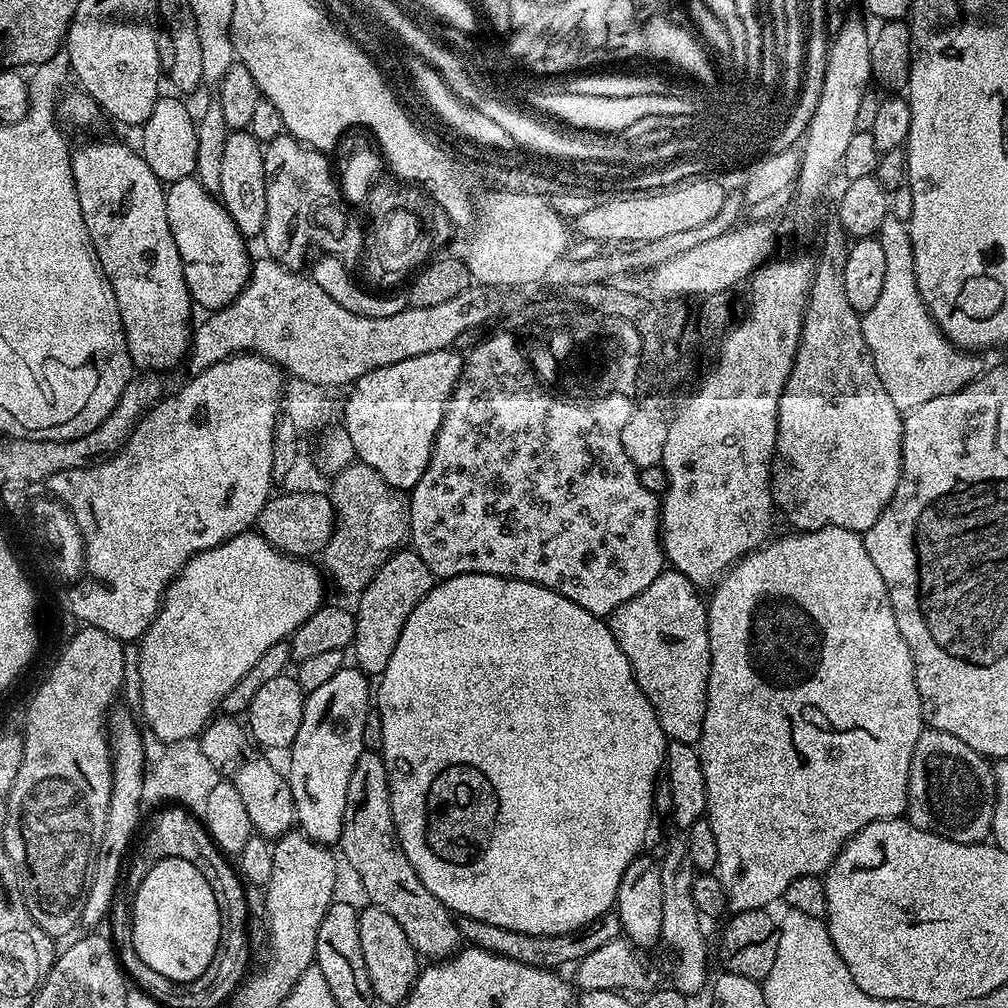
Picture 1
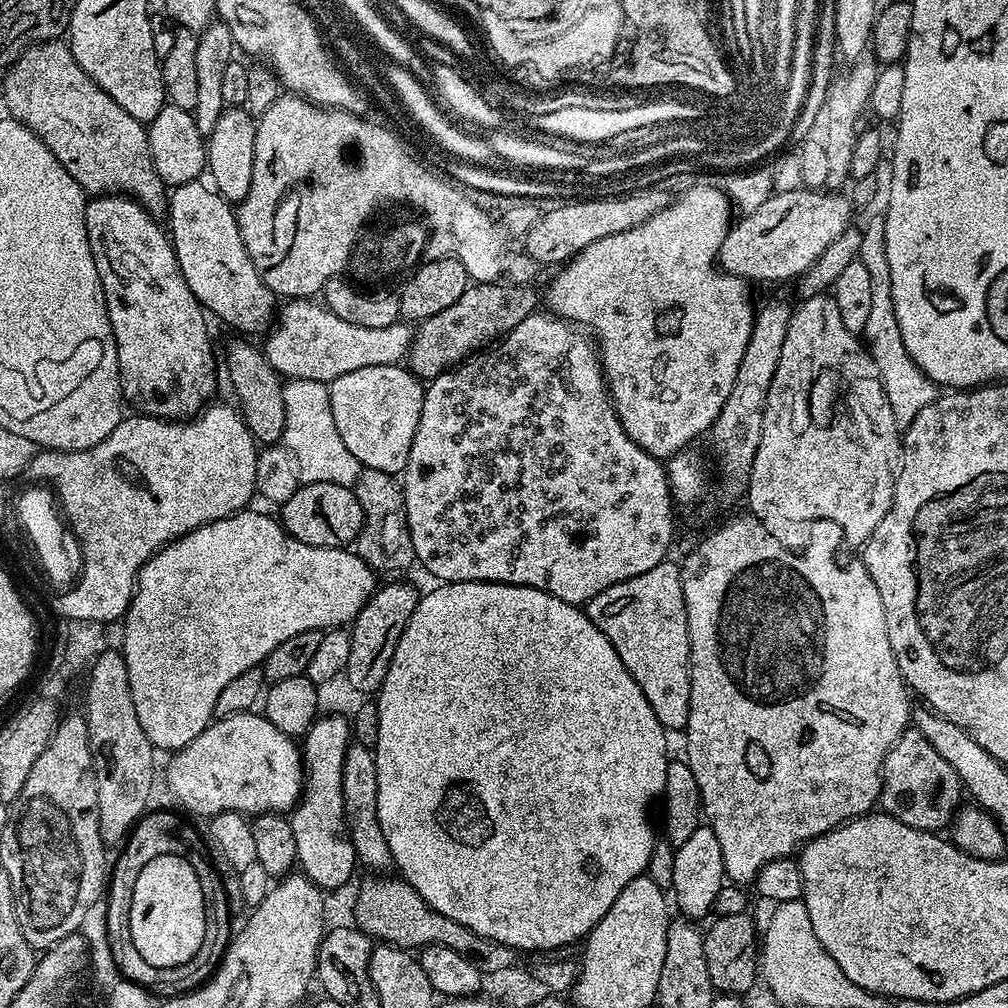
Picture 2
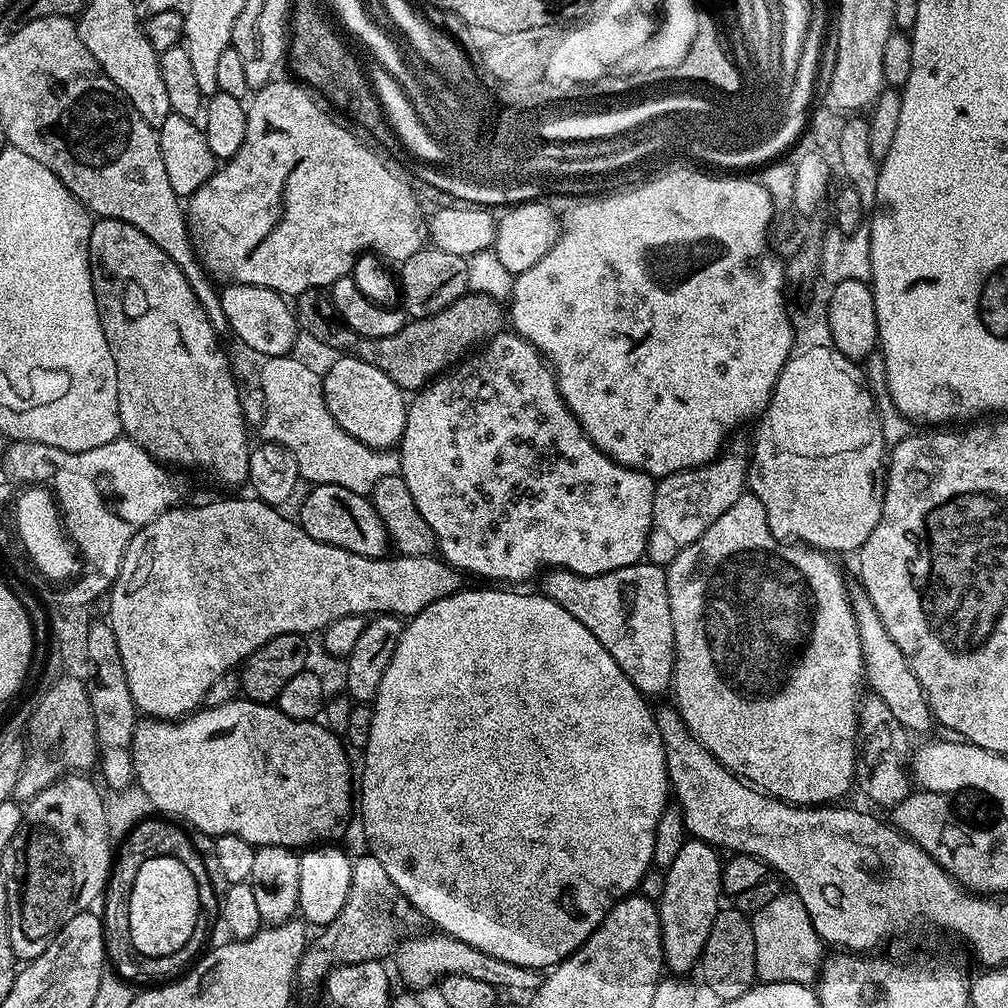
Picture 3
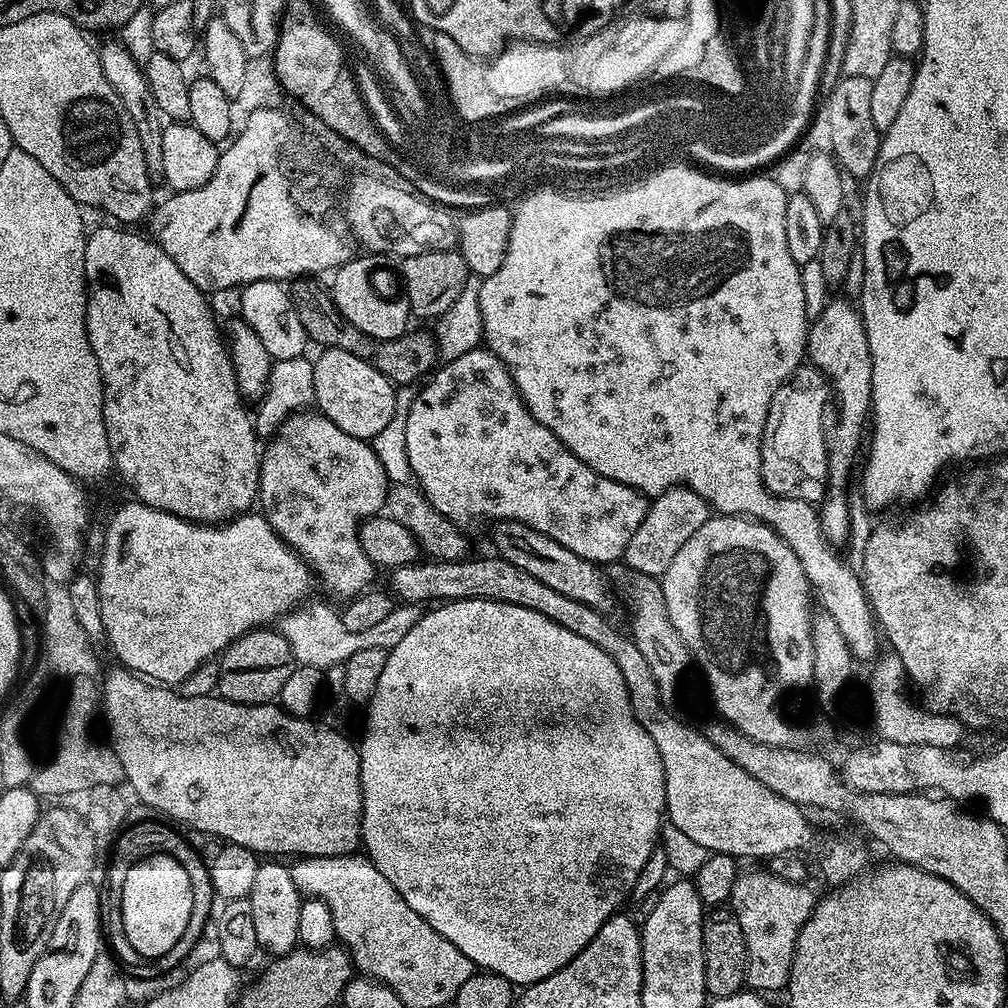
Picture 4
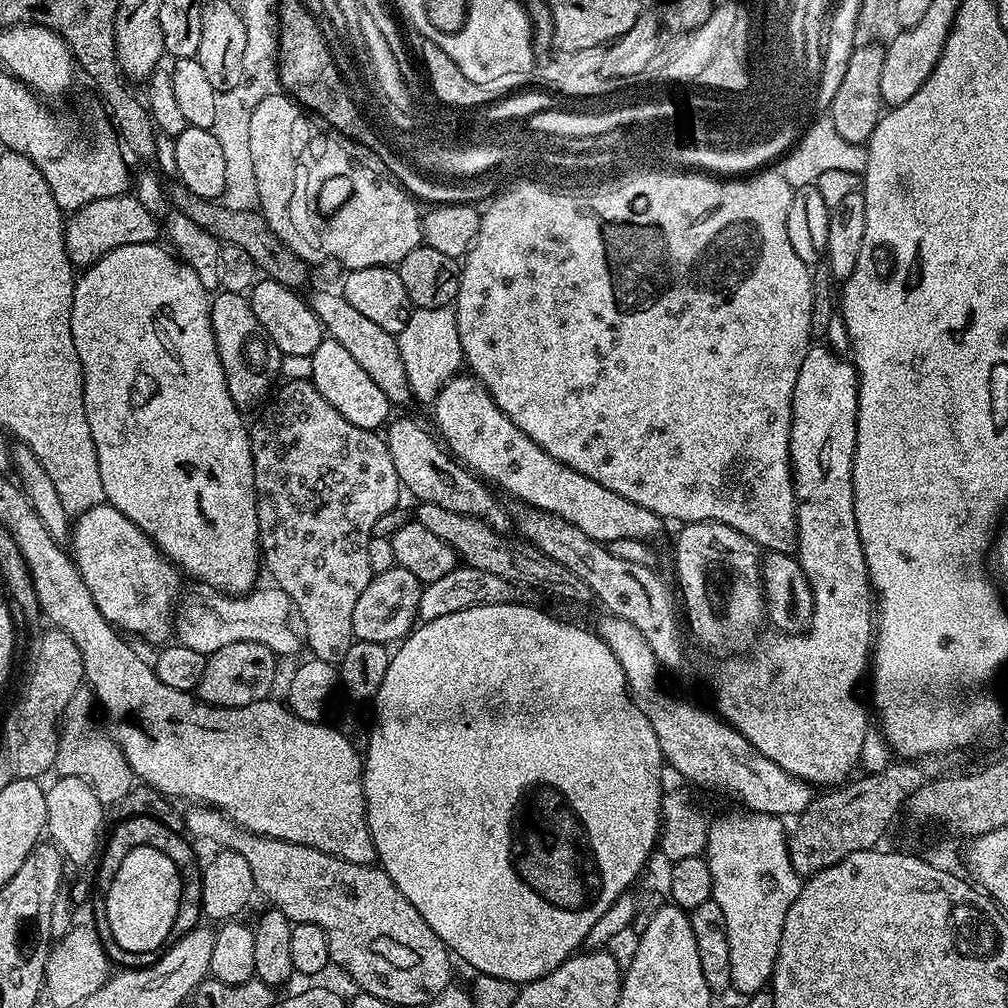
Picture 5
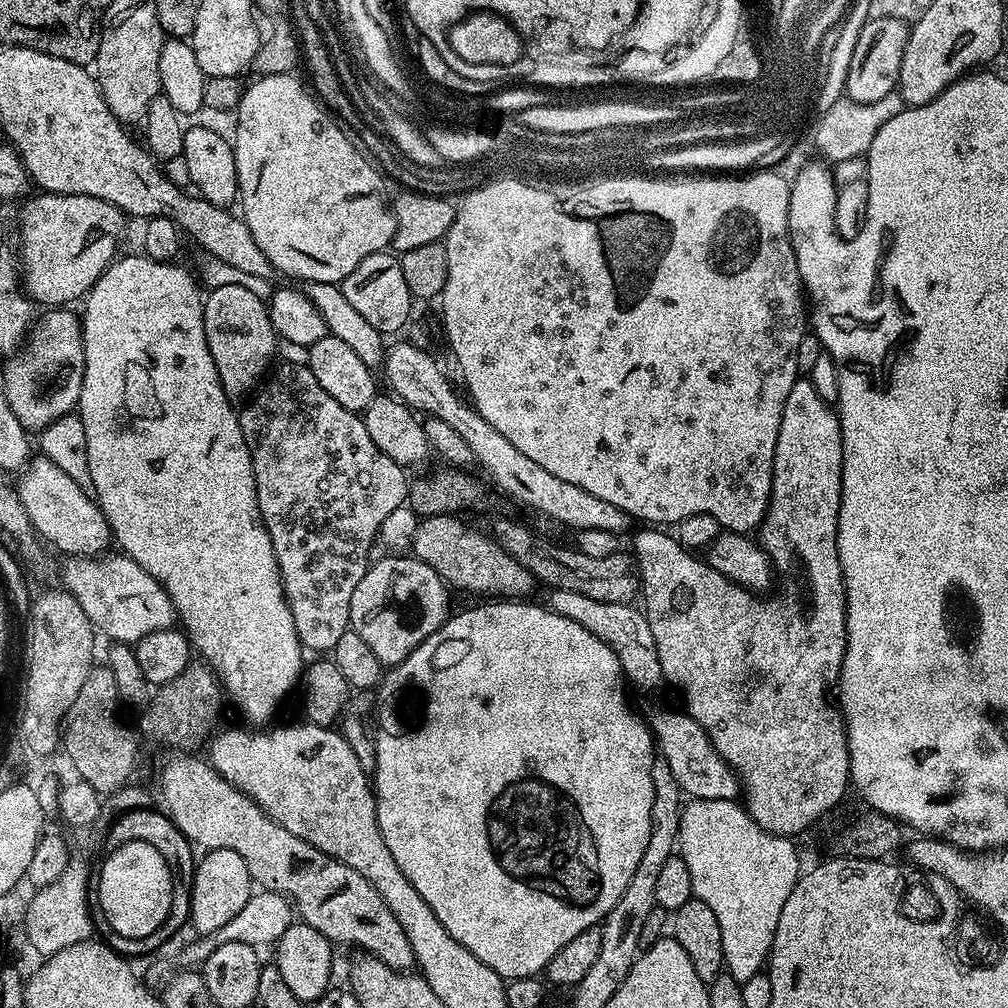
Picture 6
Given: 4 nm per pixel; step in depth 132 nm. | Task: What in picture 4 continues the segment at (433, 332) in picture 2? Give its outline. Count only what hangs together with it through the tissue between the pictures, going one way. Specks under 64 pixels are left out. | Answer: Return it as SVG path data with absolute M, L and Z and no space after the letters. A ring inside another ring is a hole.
M297 278L291 281L290 295L296 301L296 309L298 310L298 318L302 318L302 330L306 330L309 341L313 345L320 344L321 349L337 348L338 350L346 350L346 354L354 354L354 358L362 358L372 364L382 373L387 380L392 381L396 386L412 386L417 382L423 381L437 367L438 353L436 351L436 338L431 331L415 332L409 330L400 336L397 340L375 340L366 334L359 332L350 322L346 322L346 318L342 318L340 311L334 306L329 289L319 284L316 278Z

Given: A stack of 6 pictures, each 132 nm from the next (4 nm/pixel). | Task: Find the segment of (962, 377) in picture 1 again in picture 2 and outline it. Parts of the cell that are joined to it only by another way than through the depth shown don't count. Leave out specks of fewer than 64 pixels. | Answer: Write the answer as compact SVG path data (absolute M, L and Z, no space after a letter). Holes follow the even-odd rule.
M876 222L873 228L864 228L864 237L858 257L862 266L870 270L870 287L872 306L866 318L866 326L862 333L863 343L868 353L874 358L874 366L878 366L878 374L882 386L886 390L886 398L890 402L890 410L894 410L897 424L906 426L918 418L925 406L930 406L938 395L938 386L928 375L914 363L906 346L902 342L902 334L898 330L898 318L894 314L894 302L890 294L890 274L886 266L886 250L884 249L884 226Z

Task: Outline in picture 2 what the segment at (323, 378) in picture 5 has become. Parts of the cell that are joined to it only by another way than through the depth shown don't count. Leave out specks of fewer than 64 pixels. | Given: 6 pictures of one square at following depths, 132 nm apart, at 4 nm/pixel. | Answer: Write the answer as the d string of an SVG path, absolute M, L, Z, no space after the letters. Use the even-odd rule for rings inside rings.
M400 364L362 366L362 370L350 370L350 374L342 374L328 384L334 426L338 426L342 443L363 467L403 473L410 458L414 430L418 430L424 389L425 385Z

